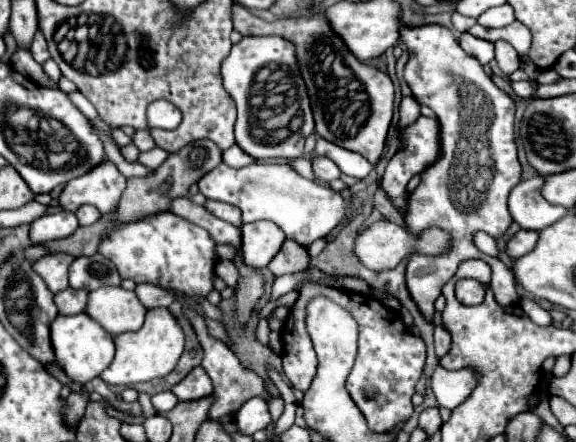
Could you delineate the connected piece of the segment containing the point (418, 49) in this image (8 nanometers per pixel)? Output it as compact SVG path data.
M425 25L417 29L401 29L401 37L409 47L405 81L411 87L413 97L435 111L441 139L439 159L421 171L421 183L409 195L403 217L407 229L413 229L413 233L421 233L427 225L437 225L453 233L453 249L445 253L445 257L431 259L417 257L415 253L409 259L405 273L407 291L425 321L433 323L433 303L441 295L441 287L457 273L459 263L467 259L483 259L491 267L491 289L497 303L517 303L519 295L513 271L509 271L499 259L483 255L473 243L477 231L485 231L493 239L499 239L513 223L507 209L507 197L513 185L521 181L513 129L515 103L505 91L493 85L481 63L461 51L453 31L439 25Z

